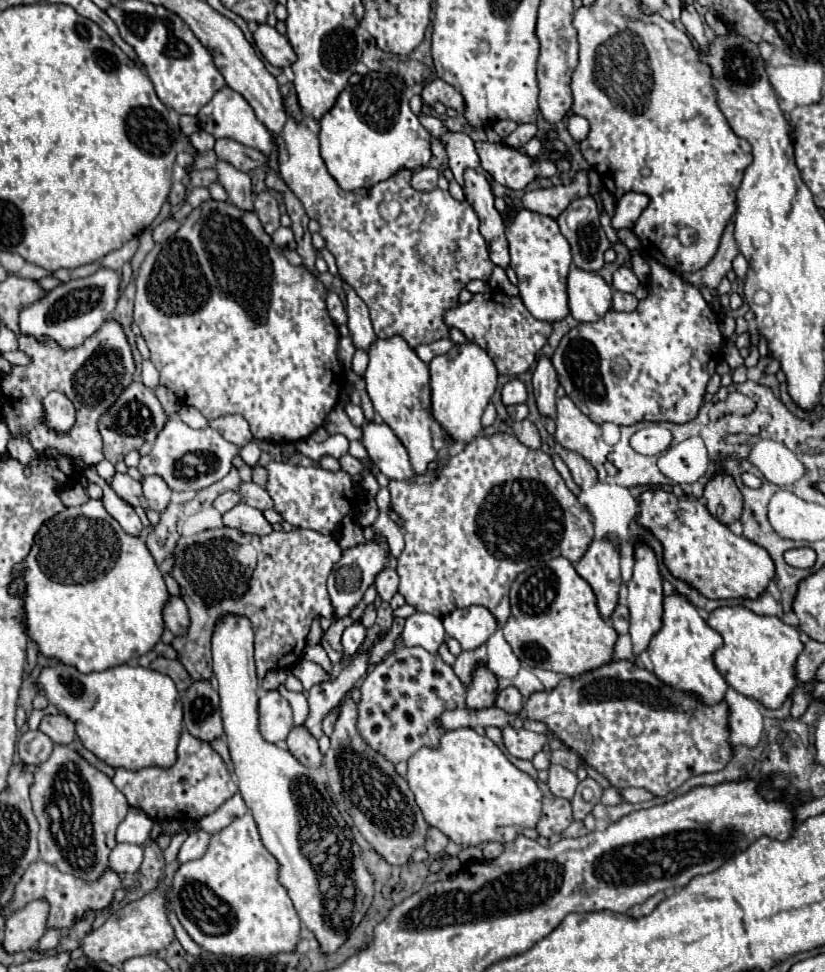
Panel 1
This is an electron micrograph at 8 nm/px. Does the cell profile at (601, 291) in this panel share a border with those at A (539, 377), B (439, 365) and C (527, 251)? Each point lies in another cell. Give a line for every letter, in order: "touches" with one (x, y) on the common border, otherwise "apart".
A: apart
B: apart
C: touches (567, 289)

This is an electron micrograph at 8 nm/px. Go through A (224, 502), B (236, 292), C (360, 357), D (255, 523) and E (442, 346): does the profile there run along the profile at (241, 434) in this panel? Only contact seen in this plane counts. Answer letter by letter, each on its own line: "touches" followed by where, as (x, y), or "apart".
A: apart
B: touches (240, 415)
C: apart
D: apart
E: apart

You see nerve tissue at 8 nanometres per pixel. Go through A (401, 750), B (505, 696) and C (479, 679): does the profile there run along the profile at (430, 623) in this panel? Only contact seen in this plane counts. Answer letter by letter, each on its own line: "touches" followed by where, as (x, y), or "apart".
A: touches (421, 646)
B: apart
C: apart

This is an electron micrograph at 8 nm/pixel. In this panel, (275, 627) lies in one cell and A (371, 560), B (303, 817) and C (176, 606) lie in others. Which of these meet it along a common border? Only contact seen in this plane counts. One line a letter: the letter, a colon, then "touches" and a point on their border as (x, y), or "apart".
A: touches (326, 586)
B: touches (253, 641)
C: touches (189, 618)

